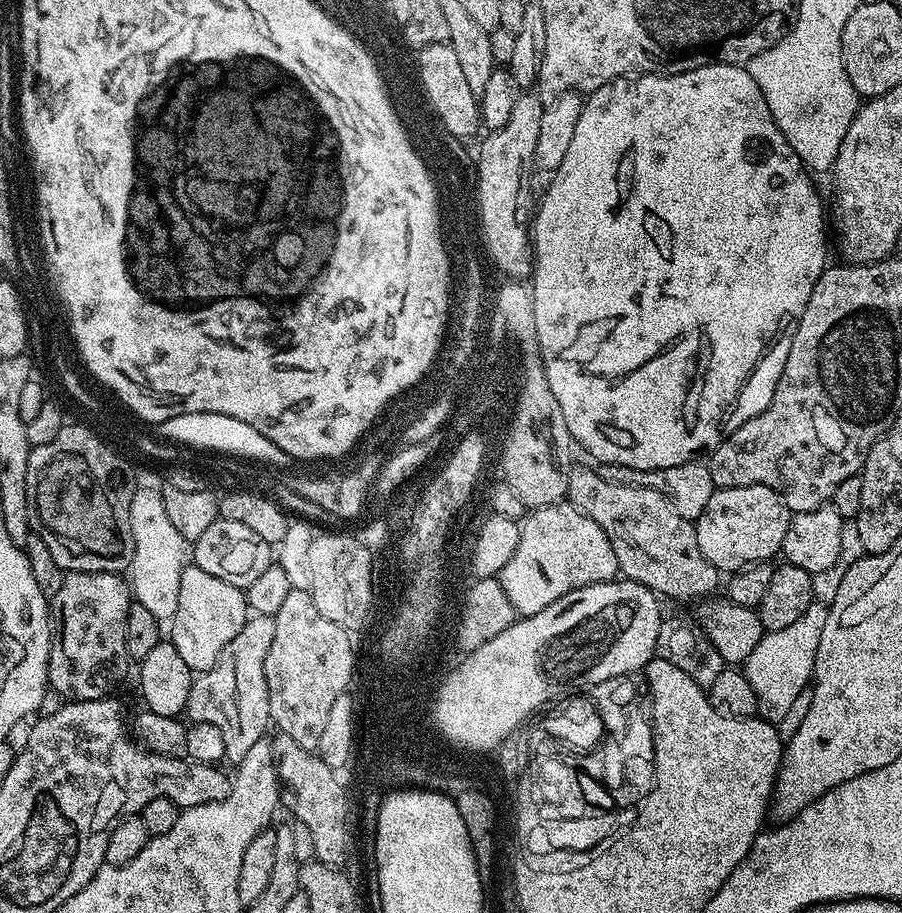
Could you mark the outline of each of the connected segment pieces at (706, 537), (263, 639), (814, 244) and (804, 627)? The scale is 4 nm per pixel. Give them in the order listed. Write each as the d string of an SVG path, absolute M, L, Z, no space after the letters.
M765 484L716 488L706 510L695 520L698 546L704 557L721 573L739 572L748 564L763 564L779 553L790 519L780 495Z
M253 615L247 624L234 634L233 640L222 646L218 662L210 670L199 673L190 686L186 716L192 724L218 726L222 734L225 757L232 762L246 758L246 750L254 742L265 739L264 731L270 728L270 698L266 690L266 653L274 642L274 619L271 616Z
M707 64L682 74L673 76L638 76L635 78L621 78L611 84L603 84L598 90L587 93L582 118L578 118L578 127L574 129L574 138L570 142L570 150L566 150L566 158L562 158L562 166L553 174L553 181L549 188L539 197L538 207L534 212L534 219L530 224L530 235L534 249L534 267L530 277L530 291L532 294L532 324L536 327L536 340L540 343L540 360L544 377L548 379L550 390L558 402L558 410L564 419L564 428L569 432L590 455L593 461L601 464L617 464L634 470L656 472L660 468L682 466L689 463L699 452L707 453L717 448L723 440L742 422L762 414L766 406L774 398L774 386L778 386L778 378L786 366L786 358L790 354L790 342L794 338L794 330L802 318L802 310L806 310L806 302L810 302L810 294L824 273L828 256L828 248L824 245L824 204L812 185L813 177L804 163L794 154L790 142L778 130L774 118L770 114L770 106L766 106L766 98L762 98L762 90L758 90L758 82L747 70L739 64Z
M813 602L794 623L780 631L767 631L746 659L744 673L759 699L757 711L769 723L777 724L784 718L794 699L809 685L815 671L818 643L827 617L827 607Z

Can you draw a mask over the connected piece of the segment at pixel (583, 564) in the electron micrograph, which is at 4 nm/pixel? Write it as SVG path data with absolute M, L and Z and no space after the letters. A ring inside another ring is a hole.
M565 502L529 511L523 517L518 546L498 579L510 606L526 617L546 610L558 598L587 584L617 579L619 572L614 546L610 546L598 522L590 522L573 504Z

